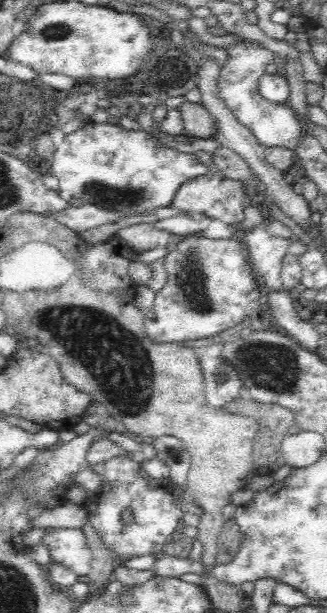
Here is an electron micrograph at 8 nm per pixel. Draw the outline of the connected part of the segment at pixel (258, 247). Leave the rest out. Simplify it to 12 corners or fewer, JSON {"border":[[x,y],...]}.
{"border":[[262,223],[245,235],[247,260],[268,294],[284,290],[281,263],[291,239],[275,238]]}

